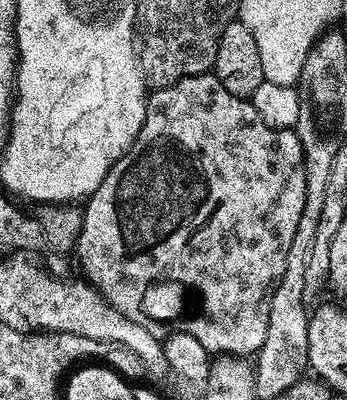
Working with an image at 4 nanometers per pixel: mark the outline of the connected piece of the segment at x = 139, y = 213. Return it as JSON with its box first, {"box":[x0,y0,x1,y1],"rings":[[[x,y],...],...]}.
{"box":[74,74,306,338],"rings":[[[214,74],[187,76],[165,88],[155,89],[147,97],[148,105],[138,138],[130,150],[102,178],[98,190],[87,197],[83,205],[84,221],[76,240],[74,256],[80,259],[88,271],[89,281],[115,308],[128,318],[140,320],[148,315],[149,321],[165,320],[168,326],[179,326],[196,338],[200,332],[262,332],[266,334],[270,302],[286,269],[286,254],[290,254],[290,242],[294,242],[294,230],[298,230],[298,218],[302,218],[302,206],[306,206],[306,170],[299,138],[291,128],[271,128],[262,122],[251,99],[234,97],[222,86]]]}

